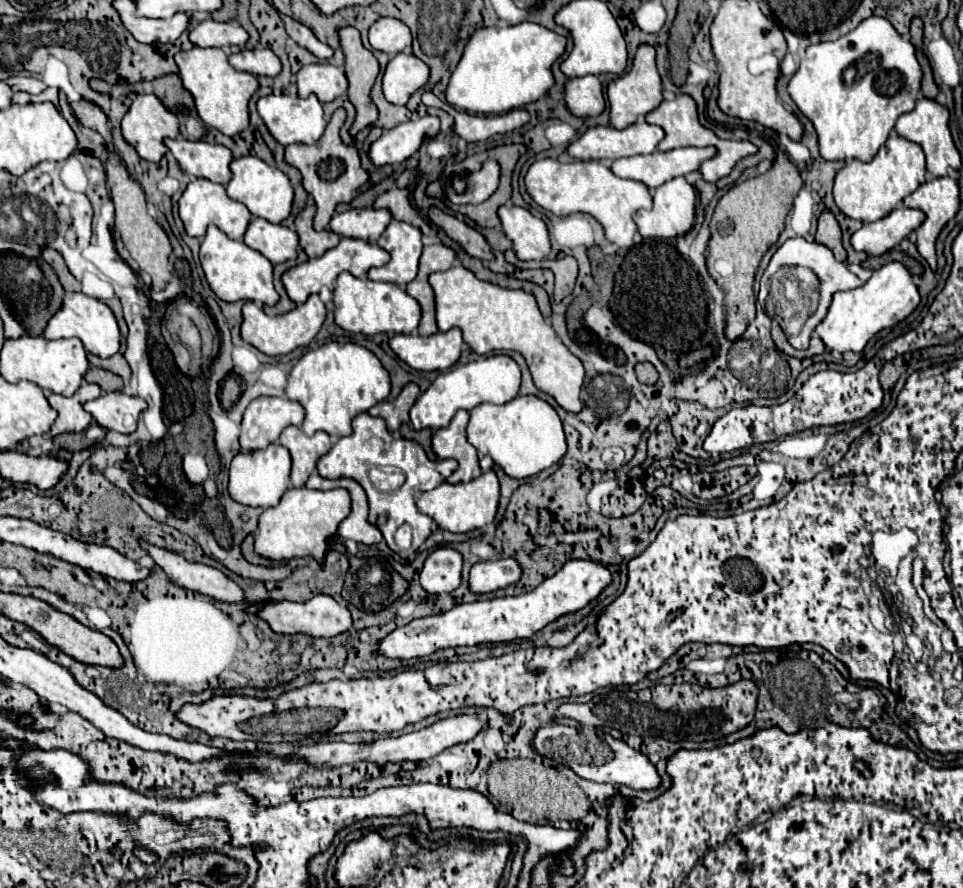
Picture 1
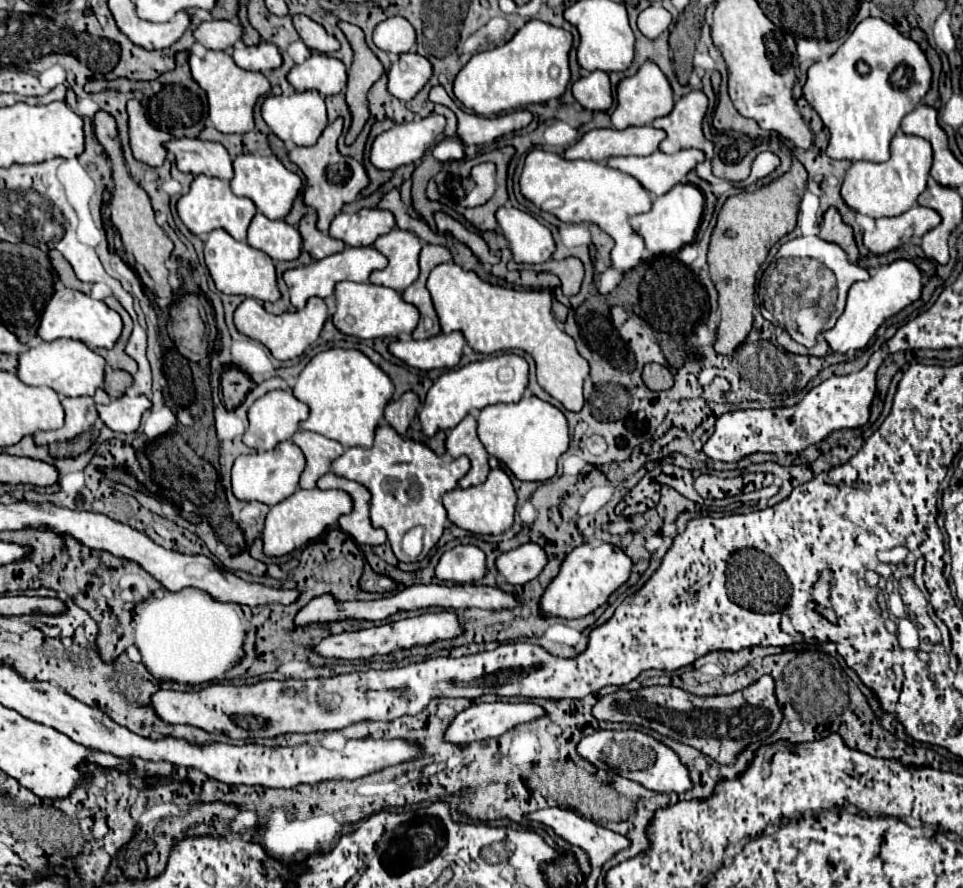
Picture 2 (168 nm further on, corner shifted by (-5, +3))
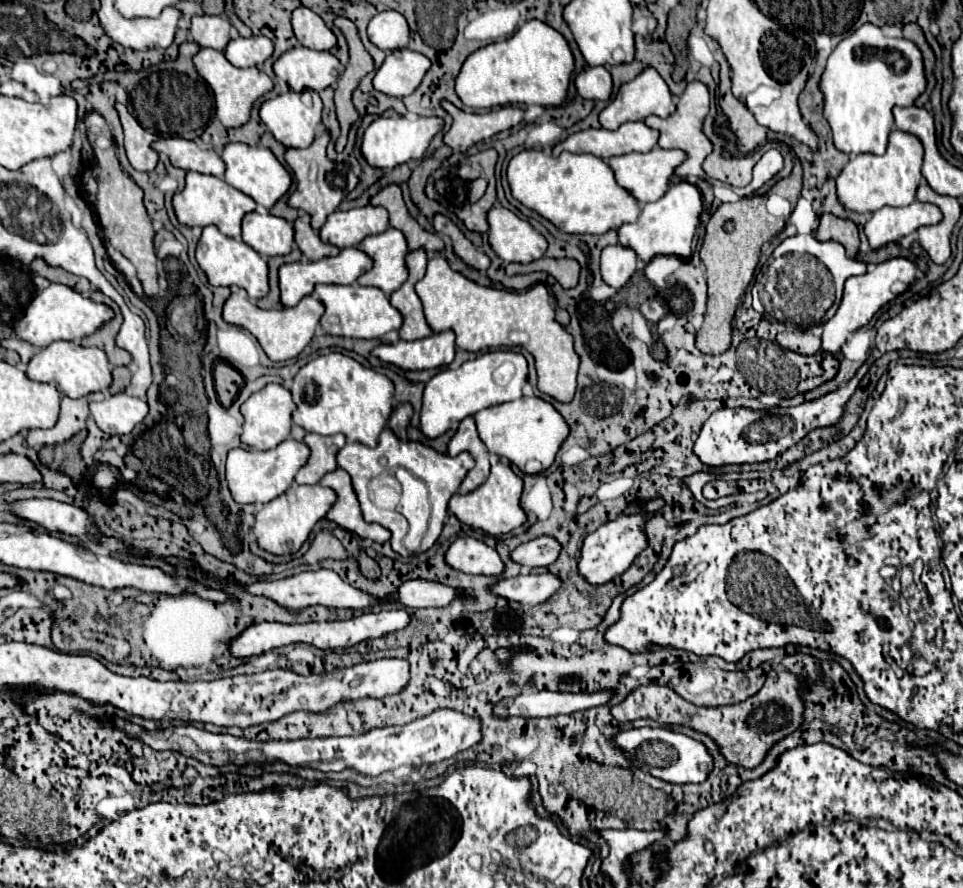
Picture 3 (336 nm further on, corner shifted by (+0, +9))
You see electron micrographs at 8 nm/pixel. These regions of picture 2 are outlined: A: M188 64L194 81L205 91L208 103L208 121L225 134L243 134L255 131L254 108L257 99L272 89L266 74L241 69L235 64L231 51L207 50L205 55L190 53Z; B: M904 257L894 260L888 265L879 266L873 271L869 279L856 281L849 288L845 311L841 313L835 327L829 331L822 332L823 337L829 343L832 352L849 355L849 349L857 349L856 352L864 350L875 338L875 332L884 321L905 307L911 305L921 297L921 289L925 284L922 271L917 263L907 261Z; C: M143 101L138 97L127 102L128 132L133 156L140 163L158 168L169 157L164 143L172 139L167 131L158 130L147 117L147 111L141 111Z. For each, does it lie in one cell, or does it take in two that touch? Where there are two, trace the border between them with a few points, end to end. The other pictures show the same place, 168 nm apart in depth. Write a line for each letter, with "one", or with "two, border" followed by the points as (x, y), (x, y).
A: one
B: one
C: one

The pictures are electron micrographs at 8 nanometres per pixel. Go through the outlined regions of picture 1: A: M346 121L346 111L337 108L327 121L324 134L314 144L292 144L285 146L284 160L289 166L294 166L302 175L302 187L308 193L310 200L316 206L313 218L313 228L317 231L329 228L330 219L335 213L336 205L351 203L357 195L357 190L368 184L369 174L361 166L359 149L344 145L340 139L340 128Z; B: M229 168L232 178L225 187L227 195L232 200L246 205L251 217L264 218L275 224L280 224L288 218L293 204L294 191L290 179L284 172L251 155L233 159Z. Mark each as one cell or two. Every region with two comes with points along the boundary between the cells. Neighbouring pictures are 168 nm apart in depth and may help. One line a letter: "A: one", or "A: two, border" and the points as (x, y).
A: one
B: one

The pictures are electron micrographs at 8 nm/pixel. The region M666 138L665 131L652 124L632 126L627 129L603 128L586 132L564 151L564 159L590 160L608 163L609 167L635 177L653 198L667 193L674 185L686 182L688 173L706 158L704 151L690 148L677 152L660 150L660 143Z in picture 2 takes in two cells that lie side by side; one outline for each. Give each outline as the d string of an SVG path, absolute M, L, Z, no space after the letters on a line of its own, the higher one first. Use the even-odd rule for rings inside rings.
M652 124L632 126L627 129L603 128L586 132L564 151L564 159L590 160L607 163L610 157L647 156L660 150L660 143L666 138L665 131L652 127Z
M690 148L672 153L658 150L647 156L610 157L607 163L609 167L635 177L656 198L674 185L686 182L688 173L705 158L704 151Z

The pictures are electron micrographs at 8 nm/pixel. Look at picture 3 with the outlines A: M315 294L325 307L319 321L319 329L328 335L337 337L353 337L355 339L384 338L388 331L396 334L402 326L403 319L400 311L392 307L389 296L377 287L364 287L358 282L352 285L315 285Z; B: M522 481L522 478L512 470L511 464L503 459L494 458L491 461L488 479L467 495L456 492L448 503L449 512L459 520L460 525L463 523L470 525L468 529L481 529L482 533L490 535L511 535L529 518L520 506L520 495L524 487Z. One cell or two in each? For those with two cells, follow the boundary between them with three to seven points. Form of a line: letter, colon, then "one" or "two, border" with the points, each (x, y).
A: one
B: one

